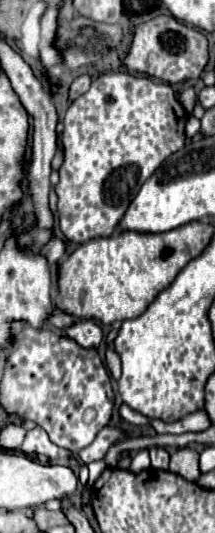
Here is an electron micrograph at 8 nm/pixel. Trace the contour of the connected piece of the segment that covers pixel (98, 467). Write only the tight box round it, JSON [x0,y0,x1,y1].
[86,460,107,489]

